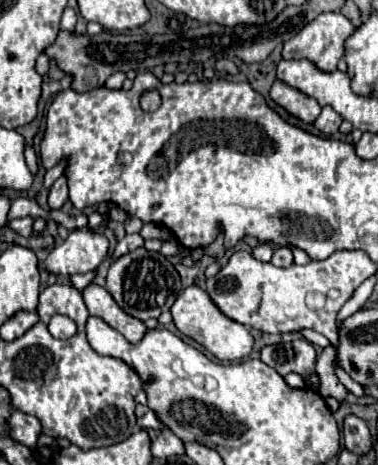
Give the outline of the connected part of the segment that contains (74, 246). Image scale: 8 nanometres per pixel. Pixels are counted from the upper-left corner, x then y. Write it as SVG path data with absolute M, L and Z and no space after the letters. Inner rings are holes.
M75 229L69 237L57 245L45 259L43 267L55 275L75 275L95 271L105 259L109 241L105 235L91 229Z

